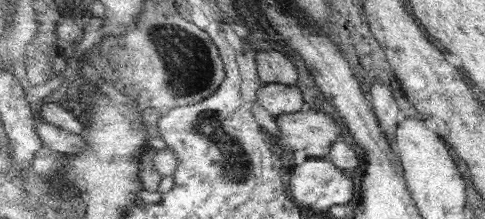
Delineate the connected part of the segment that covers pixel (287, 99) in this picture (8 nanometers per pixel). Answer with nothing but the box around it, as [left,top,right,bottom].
[258,83,309,118]

